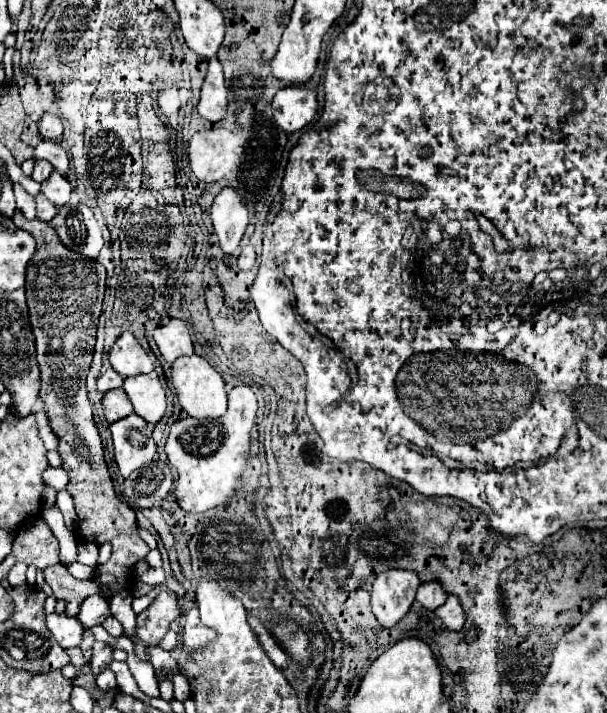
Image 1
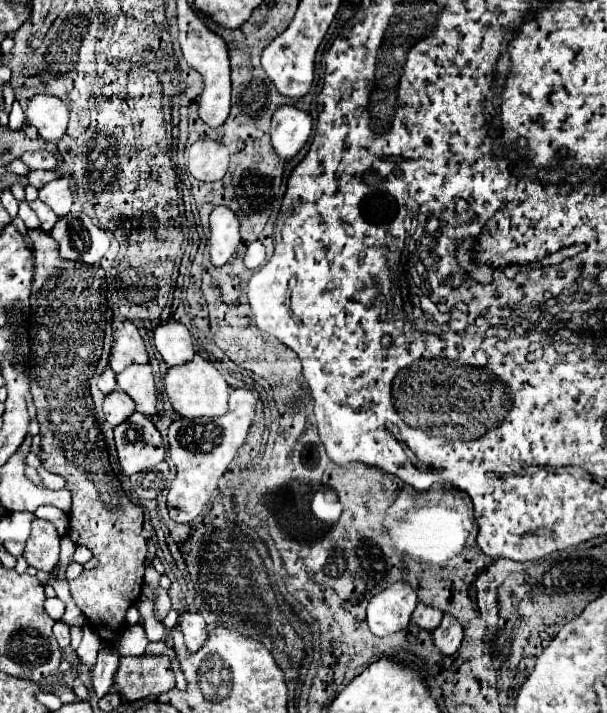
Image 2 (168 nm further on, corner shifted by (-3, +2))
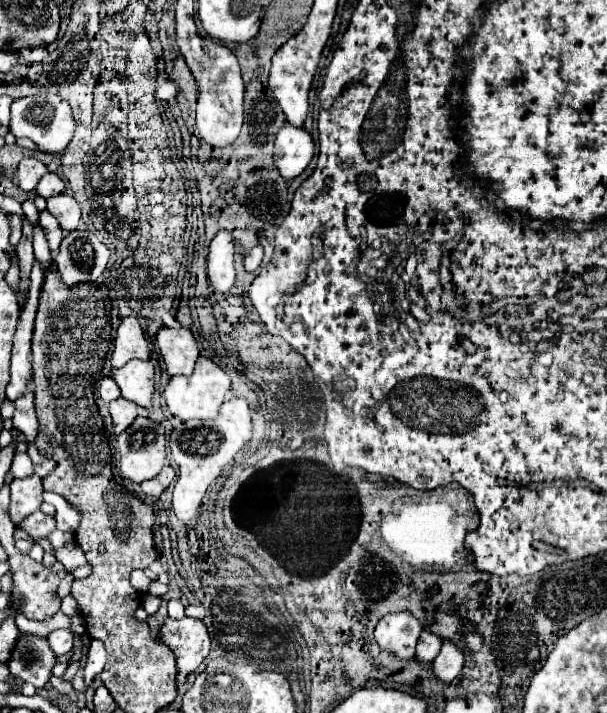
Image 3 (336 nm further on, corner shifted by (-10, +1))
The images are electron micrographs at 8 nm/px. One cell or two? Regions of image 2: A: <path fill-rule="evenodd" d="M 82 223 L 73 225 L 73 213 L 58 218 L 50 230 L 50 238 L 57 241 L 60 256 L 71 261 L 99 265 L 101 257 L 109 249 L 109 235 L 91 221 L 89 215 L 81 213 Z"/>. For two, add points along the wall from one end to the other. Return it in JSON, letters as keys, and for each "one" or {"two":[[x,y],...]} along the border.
{"A":"one"}

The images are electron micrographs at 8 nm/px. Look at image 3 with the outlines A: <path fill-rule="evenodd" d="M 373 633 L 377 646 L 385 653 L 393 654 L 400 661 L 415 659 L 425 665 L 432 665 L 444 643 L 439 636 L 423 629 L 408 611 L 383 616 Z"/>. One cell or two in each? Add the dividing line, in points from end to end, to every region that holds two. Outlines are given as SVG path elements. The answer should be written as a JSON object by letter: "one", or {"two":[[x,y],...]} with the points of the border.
{"A":{"two":[[422,628],[414,649],[415,658]]}}

